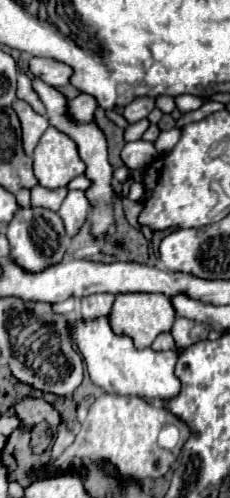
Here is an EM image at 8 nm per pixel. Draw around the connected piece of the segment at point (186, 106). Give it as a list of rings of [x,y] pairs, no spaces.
[[[191,94],[175,96],[175,106],[177,106],[177,110],[181,110],[181,114],[197,110],[201,104],[203,104],[203,98],[199,98],[199,96],[191,96]]]

